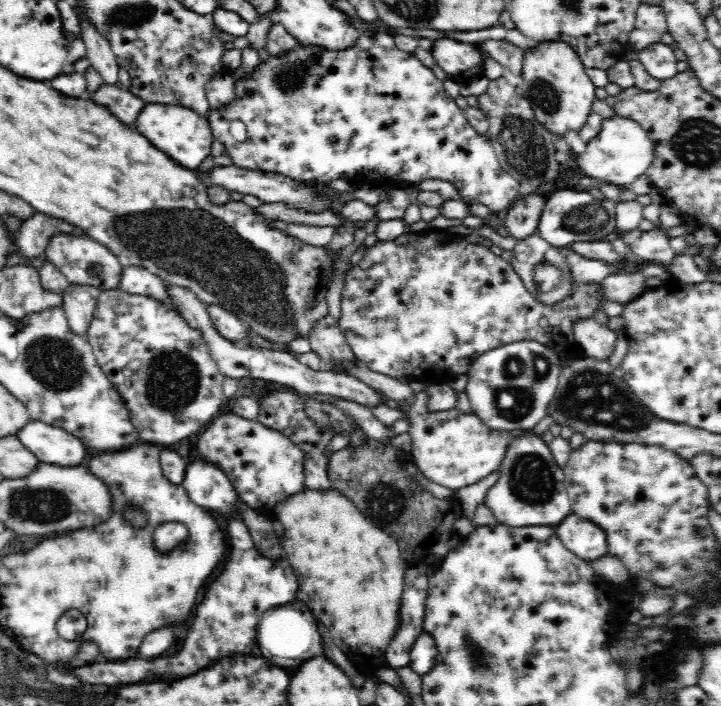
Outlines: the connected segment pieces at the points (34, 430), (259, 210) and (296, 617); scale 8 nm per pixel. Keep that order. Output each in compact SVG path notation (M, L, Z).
M30 420L26 426L22 426L16 432L16 440L24 444L28 454L44 464L80 466L80 462L88 456L88 450L78 438L72 438L68 432L36 420Z
M276 202L276 204L260 204L254 208L254 214L262 216L262 218L272 218L272 220L282 220L282 222L294 222L294 224L306 224L306 226L344 226L346 220L342 220L338 214L334 214L332 210L324 210L324 212L308 212L302 214L294 208L288 208L284 202Z
M300 600L286 604L286 606L270 608L268 612L262 614L262 618L258 622L258 648L260 648L262 656L272 666L278 666L280 670L292 670L294 672L296 666L304 664L312 656L326 654L322 650L322 638L320 638L316 624L318 624L318 620L308 610L308 606L304 606L304 602L300 602Z

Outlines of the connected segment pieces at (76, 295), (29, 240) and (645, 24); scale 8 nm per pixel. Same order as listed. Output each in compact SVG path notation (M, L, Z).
M72 284L66 288L62 296L62 306L68 316L70 328L78 336L86 336L88 324L94 318L94 310L98 304L98 296L104 292L104 288L94 288L94 286L84 286L84 284Z
M34 212L32 218L28 218L18 230L14 252L18 252L18 256L42 256L48 246L48 238L54 234L72 234L74 228L76 226L64 222L62 218Z
M642 4L636 12L636 26L630 34L630 48L628 52L636 56L642 52L646 46L658 44L662 34L668 32L668 18L664 8L652 6L652 4Z

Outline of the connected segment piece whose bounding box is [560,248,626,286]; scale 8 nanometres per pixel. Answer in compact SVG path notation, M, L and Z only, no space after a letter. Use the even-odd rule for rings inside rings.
M560 248L560 250L566 256L566 262L570 266L570 272L572 272L576 284L580 284L580 286L582 284L600 284L610 274L626 274L626 272L618 270L618 264L610 266L610 264L604 264L602 260L590 260L590 258L576 254L570 248Z

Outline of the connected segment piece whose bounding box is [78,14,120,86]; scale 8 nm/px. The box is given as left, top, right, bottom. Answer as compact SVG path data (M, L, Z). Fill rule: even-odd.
M78 14L80 18L80 30L82 30L82 40L86 46L86 58L88 62L100 72L104 84L112 84L118 80L118 72L120 72L120 64L110 48L110 40L106 40L92 22L88 22L82 14Z

